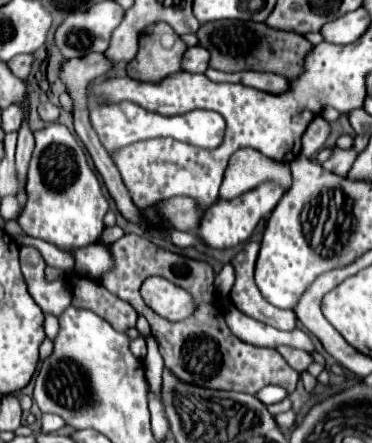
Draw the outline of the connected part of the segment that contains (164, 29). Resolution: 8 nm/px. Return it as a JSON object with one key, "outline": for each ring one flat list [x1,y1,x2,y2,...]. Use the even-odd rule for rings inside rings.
{"outline":[[156,22,138,36,138,54,126,64,126,74,136,80,158,82,180,70,180,58,188,46,164,22]]}

